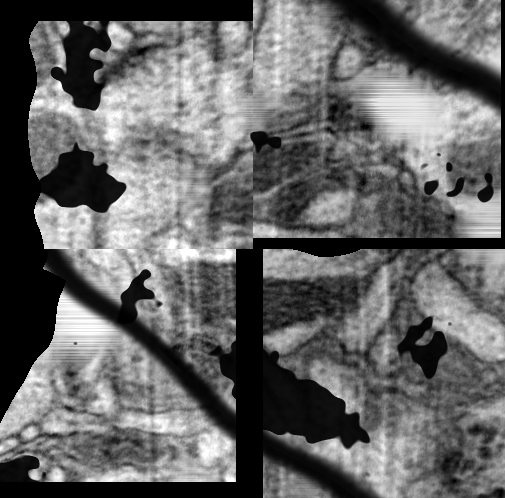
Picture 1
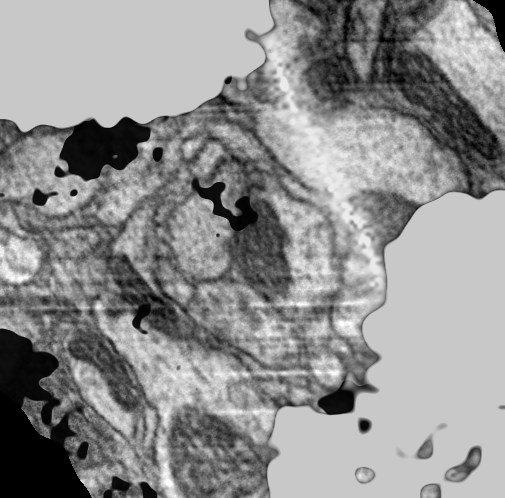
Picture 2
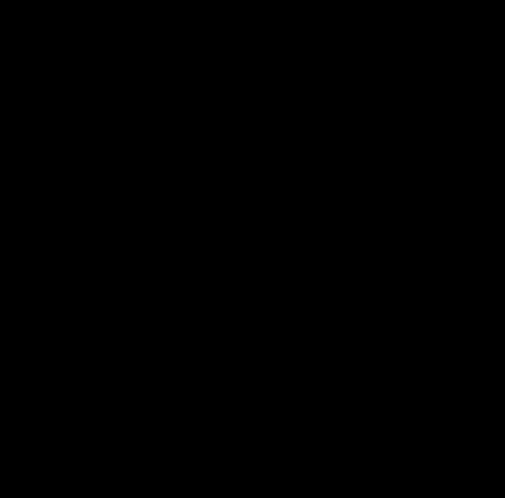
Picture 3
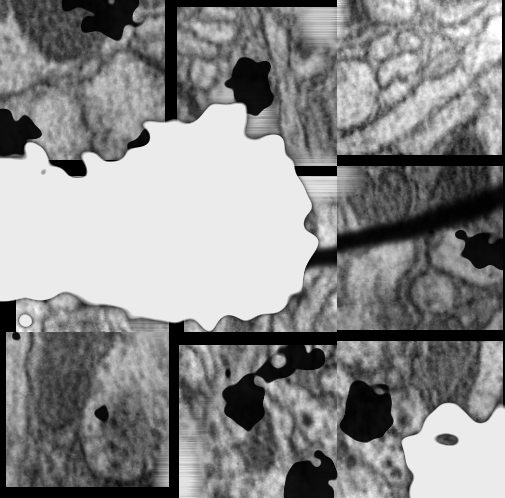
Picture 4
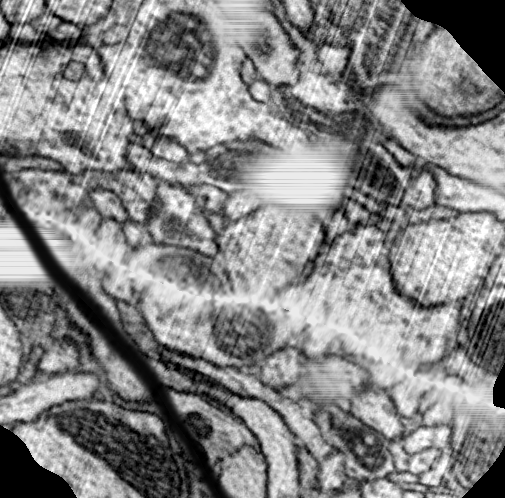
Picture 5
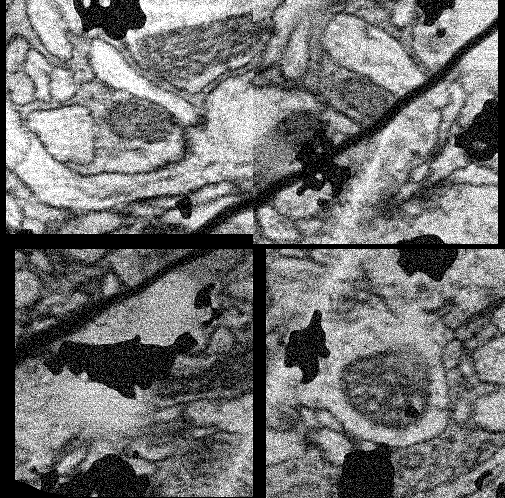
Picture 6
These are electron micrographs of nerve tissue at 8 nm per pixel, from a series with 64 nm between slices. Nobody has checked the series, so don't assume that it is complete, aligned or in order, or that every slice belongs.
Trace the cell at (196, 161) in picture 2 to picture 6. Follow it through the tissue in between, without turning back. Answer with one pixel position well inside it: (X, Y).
(125, 261)

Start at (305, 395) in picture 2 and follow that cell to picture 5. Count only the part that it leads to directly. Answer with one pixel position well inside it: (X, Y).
(245, 164)

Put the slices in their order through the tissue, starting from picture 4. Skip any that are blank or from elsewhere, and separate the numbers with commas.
4, 1, 5, 6, 2

